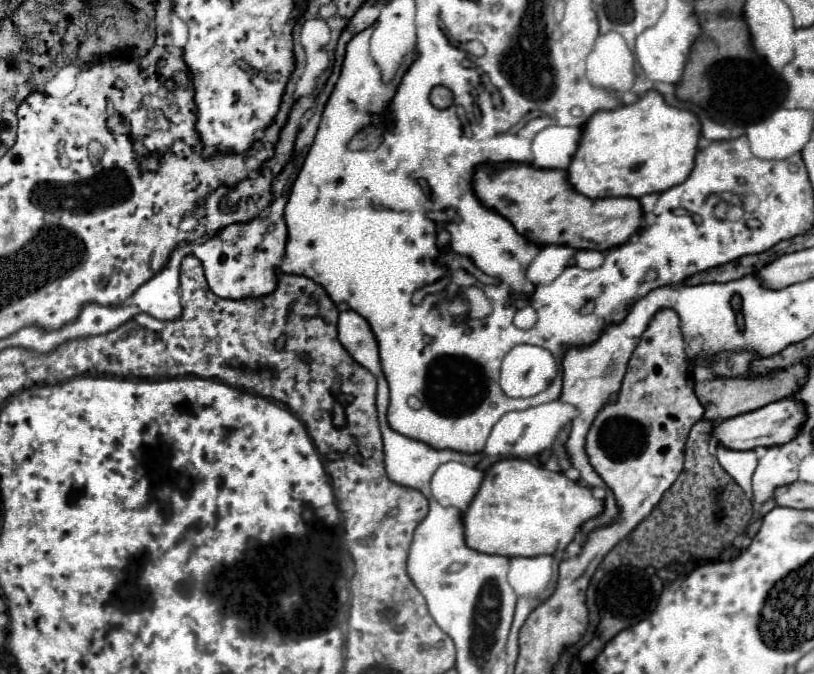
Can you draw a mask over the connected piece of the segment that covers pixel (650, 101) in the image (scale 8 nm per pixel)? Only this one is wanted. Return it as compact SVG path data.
M647 91L637 99L637 103L623 105L613 111L597 111L595 115L589 117L589 121L583 125L577 153L573 155L567 167L567 181L577 193L589 199L601 199L601 197L639 199L647 193L667 191L683 183L691 173L693 159L697 153L699 133L701 133L699 121L691 111L681 111L677 107L671 107L663 101L663 97L657 91Z

